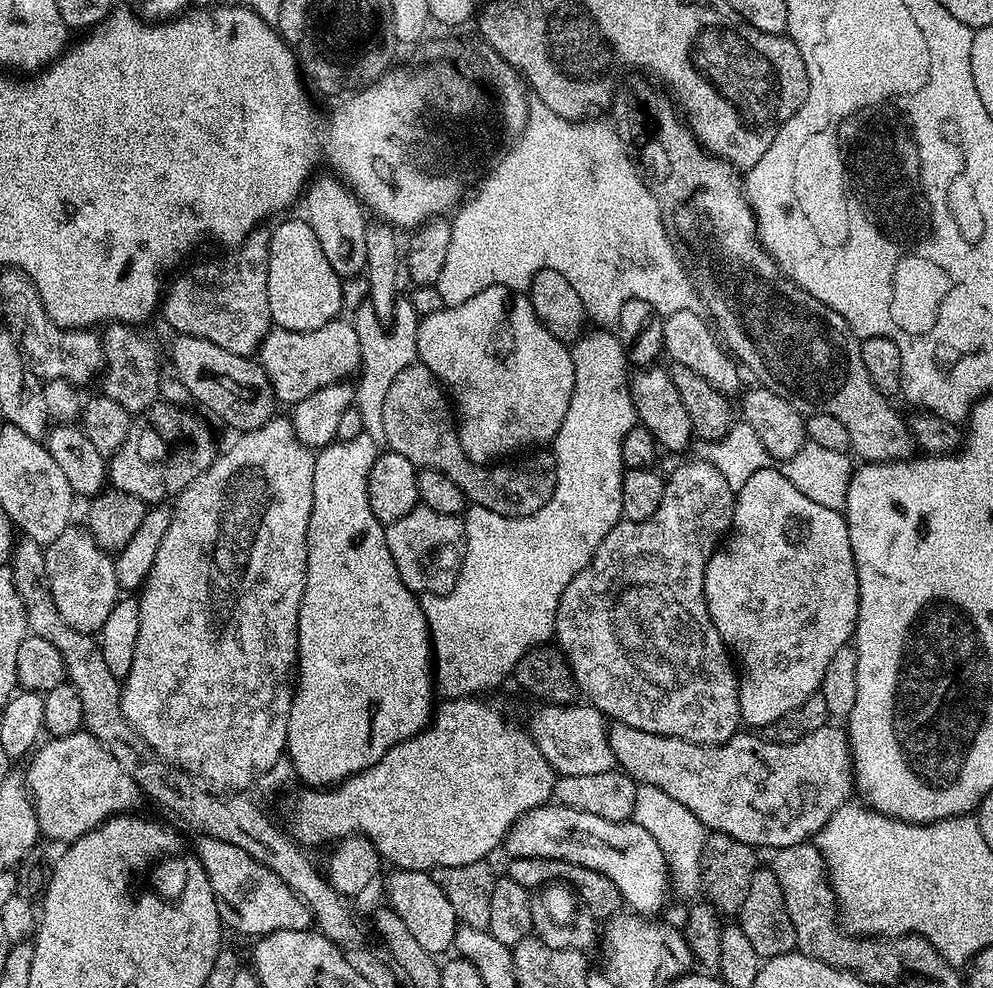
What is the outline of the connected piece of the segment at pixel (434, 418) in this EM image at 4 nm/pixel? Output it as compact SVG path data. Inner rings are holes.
M419 362L410 364L394 378L390 390L386 393L386 402L382 402L382 426L384 427L383 443L391 451L402 454L402 458L410 458L410 462L416 465L417 469L429 468L446 474L446 478L450 478L450 482L454 482L454 486L462 490L464 499L469 505L477 504L503 516L526 516L544 506L555 492L556 468L552 454L546 456L532 454L529 455L532 456L529 460L520 460L517 464L506 465L505 468L475 464L462 450L458 424L454 419L454 412L445 389L436 379L436 375Z

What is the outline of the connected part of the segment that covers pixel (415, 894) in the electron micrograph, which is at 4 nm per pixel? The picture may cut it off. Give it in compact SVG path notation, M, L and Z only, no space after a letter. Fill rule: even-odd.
M392 870L386 883L386 903L402 918L402 923L410 930L410 935L422 946L422 950L433 954L441 954L454 944L458 921L454 914L454 906L446 899L446 894L426 872L414 870Z

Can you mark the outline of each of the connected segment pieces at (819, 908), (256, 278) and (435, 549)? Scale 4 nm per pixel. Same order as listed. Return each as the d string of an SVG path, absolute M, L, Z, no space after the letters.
M813 843L795 844L789 848L779 849L770 861L772 873L778 878L778 886L782 886L782 894L786 902L786 914L790 914L790 922L796 935L795 951L803 956L814 958L831 968L850 969L861 963L861 951L857 947L857 939L847 936L840 939L832 932L828 921L828 895L824 885L820 884L817 872L819 849Z
M256 240L236 268L207 268L200 262L192 276L178 277L174 298L166 308L173 333L214 342L214 346L222 346L230 354L251 357L259 353L260 345L273 327L267 296L268 258L264 240Z
M417 506L384 529L390 558L398 566L402 582L411 592L425 597L445 596L460 577L464 561L464 522L460 516L438 514L434 510Z

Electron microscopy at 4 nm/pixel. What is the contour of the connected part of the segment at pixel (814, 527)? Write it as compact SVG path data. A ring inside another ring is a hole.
M760 468L757 472L750 473L745 478L744 485L735 493L732 527L727 533L726 539L708 560L704 571L704 597L706 606L710 610L710 618L718 630L718 634L724 639L731 655L738 661L741 721L752 727L749 729L760 730L770 722L774 722L774 718L782 718L782 714L799 710L802 702L806 702L806 698L810 698L810 694L820 691L820 683L826 674L826 666L830 666L830 658L834 656L834 650L845 647L853 639L856 631L860 595L858 594L858 574L850 546L847 519L841 513L830 510L826 506L820 506L818 502L812 502L810 498L806 498L806 494L802 494L802 490L798 490L798 486L794 486L786 479L783 471L776 469L775 472L772 468Z

